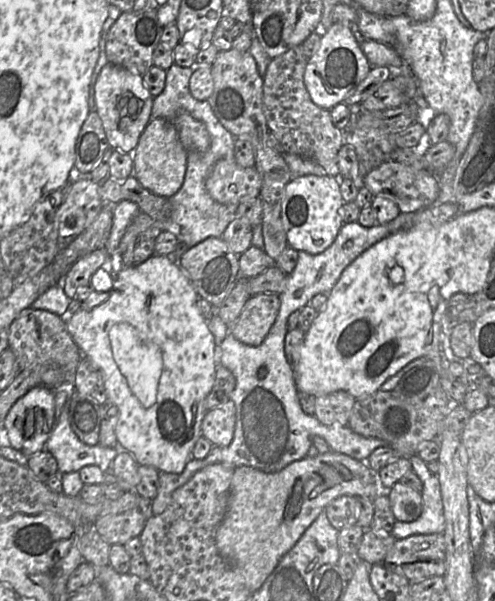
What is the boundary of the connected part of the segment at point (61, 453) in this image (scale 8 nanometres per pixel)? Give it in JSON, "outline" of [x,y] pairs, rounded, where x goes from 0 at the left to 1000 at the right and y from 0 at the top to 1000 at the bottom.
{"outline":[[[135,664],[91,747],[113,764],[123,789],[158,785],[178,774],[198,775],[214,787],[224,784],[224,772],[242,744],[180,742],[164,735],[141,707],[141,664]]]}

